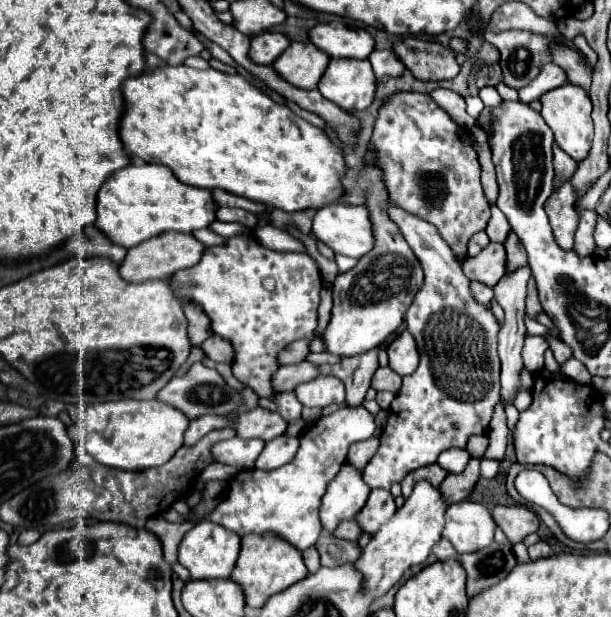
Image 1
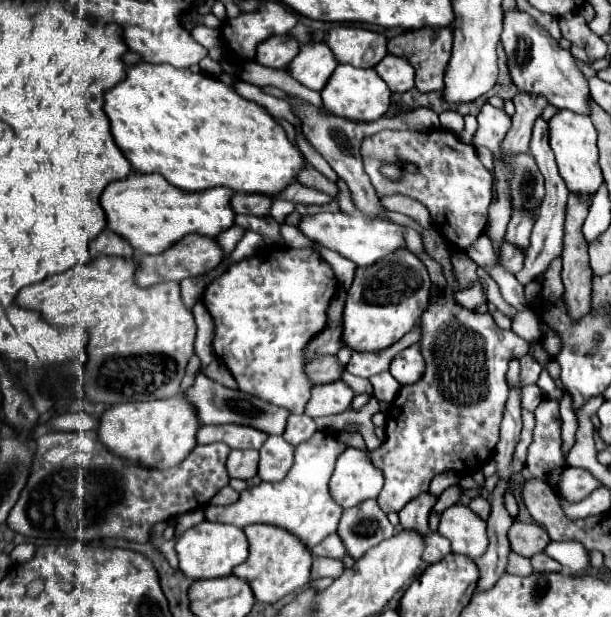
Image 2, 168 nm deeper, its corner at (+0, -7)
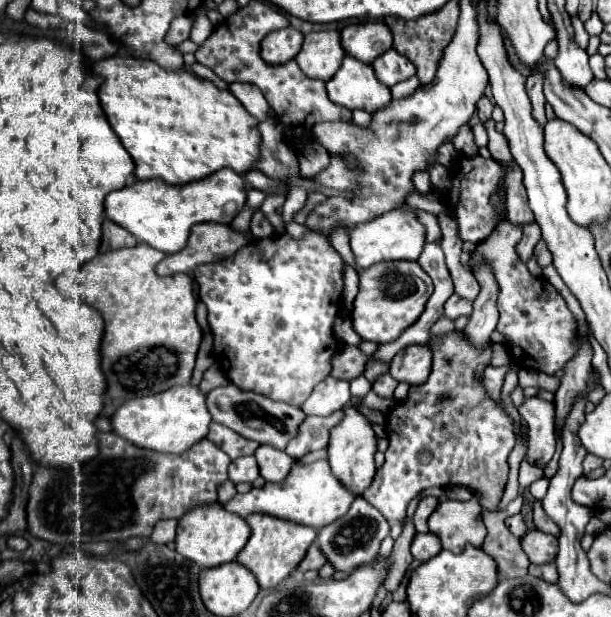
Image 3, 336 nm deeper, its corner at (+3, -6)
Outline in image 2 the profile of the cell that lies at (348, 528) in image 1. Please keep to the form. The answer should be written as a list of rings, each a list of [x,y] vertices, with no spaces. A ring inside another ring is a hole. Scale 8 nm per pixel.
[[[331,533],[327,539],[323,539],[323,543],[313,547],[315,555],[323,555],[323,557],[335,557],[335,559],[343,559],[345,557],[345,547],[343,541],[339,539],[337,533]]]

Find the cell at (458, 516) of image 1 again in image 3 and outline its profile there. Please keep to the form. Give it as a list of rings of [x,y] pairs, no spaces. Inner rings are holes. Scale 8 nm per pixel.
[[[476,500],[440,502],[428,518],[428,530],[440,538],[444,550],[454,554],[460,554],[466,544],[480,548],[486,538],[482,508]]]

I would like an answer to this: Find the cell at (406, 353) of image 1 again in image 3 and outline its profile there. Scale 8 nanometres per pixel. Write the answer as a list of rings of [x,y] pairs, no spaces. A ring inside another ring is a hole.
[[[406,346],[390,362],[390,374],[398,382],[406,382],[410,386],[428,380],[430,368],[432,368],[430,346]]]

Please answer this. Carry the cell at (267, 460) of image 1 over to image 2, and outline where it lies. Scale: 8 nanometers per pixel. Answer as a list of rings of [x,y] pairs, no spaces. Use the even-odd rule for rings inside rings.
[[[269,435],[265,445],[261,447],[261,461],[259,461],[259,477],[261,481],[281,481],[283,475],[293,465],[295,447],[287,443],[281,435]]]

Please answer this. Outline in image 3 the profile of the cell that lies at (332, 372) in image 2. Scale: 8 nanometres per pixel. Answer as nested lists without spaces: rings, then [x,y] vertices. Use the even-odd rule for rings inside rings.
[[[344,346],[334,358],[332,358],[332,372],[330,376],[340,380],[354,380],[358,378],[366,368],[368,356],[360,352],[358,346]]]

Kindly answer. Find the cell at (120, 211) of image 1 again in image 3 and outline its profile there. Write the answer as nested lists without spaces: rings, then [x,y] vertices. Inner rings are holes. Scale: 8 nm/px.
[[[218,170],[216,174],[210,174],[208,178],[202,178],[198,182],[178,186],[168,186],[160,178],[150,178],[134,182],[122,190],[110,192],[106,196],[104,206],[106,216],[130,230],[130,234],[136,234],[138,240],[166,254],[174,254],[186,246],[190,228],[196,222],[230,224],[246,204],[244,184],[244,178],[240,178],[240,174],[232,174],[232,170]],[[228,202],[236,204],[236,212],[226,212]]]

